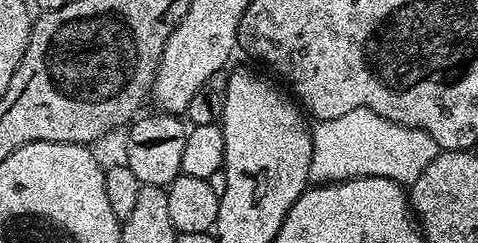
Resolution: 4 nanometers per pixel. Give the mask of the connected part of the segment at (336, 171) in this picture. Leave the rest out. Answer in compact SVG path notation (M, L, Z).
M365 107L350 109L350 113L342 113L342 117L321 119L311 128L311 132L312 156L310 157L308 178L316 185L339 183L358 177L386 177L401 185L411 185L422 173L422 169L426 169L426 165L430 165L430 161L434 161L434 157L438 153L434 137L430 137L430 133L417 127L398 125Z

